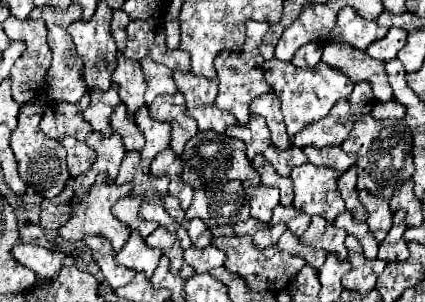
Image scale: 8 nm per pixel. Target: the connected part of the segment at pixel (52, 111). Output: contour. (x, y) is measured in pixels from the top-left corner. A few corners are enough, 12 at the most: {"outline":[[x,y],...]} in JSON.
{"outline":[[87,95],[75,105],[49,105],[41,131],[55,141],[67,135],[85,141]]}

